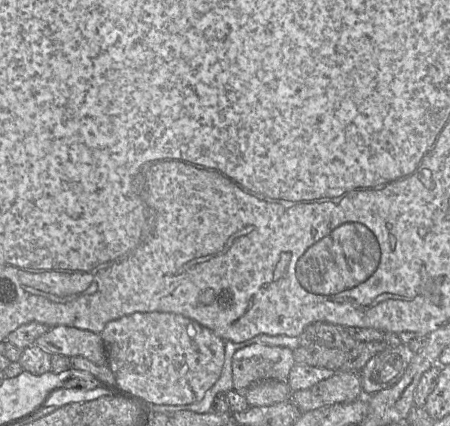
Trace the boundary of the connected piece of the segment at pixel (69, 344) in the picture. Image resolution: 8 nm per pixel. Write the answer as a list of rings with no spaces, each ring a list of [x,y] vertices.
[[[66,325],[54,326],[38,337],[33,345],[51,355],[82,356],[98,365],[107,365],[107,355],[101,336],[89,330]]]

